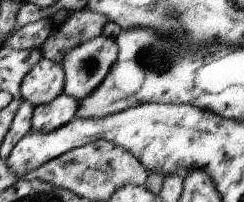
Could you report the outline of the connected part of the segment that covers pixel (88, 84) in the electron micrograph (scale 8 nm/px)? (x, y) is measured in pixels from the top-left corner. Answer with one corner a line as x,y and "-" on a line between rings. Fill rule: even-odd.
103,35
73,48
63,62
67,73
66,93
78,101
89,97
106,79
118,56
116,39

